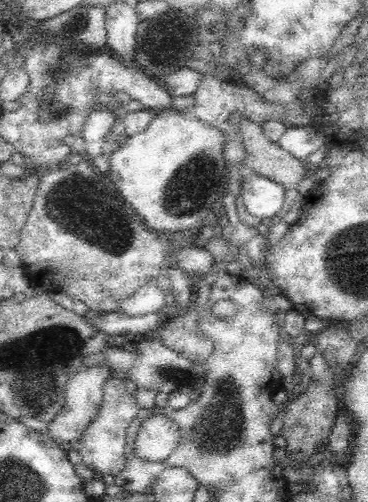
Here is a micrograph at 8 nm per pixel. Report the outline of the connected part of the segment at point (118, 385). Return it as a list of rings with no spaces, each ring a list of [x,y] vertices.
[[[111,374],[105,382],[105,394],[103,394],[103,404],[101,404],[101,412],[99,416],[89,424],[87,432],[81,436],[81,440],[71,442],[73,450],[79,452],[79,456],[83,458],[83,464],[93,470],[93,472],[101,472],[101,476],[121,476],[121,470],[125,470],[129,456],[125,456],[125,448],[127,448],[127,428],[131,426],[131,422],[137,418],[139,414],[139,406],[135,396],[131,396],[125,388],[125,378]]]

